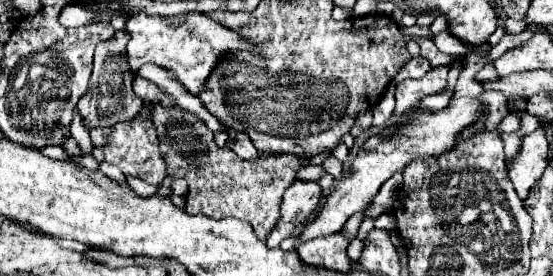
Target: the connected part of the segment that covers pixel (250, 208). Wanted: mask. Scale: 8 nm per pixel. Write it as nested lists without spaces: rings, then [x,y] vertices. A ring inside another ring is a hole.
[[[149,103],[149,117],[159,135],[159,149],[167,165],[167,177],[183,177],[189,183],[189,193],[185,197],[185,213],[205,215],[211,219],[237,217],[251,223],[259,239],[267,239],[269,231],[277,225],[281,217],[281,197],[287,187],[293,185],[297,171],[305,167],[309,157],[295,154],[281,154],[257,157],[251,161],[239,159],[233,149],[217,147],[213,131],[193,113],[181,109],[179,105],[165,107],[163,103]]]

